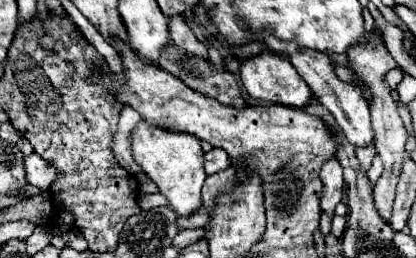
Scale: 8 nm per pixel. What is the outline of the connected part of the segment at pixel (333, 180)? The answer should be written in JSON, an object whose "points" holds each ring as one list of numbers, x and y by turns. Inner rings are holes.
{"points":[[329,159,325,161,325,165,319,171,319,179,323,183,323,191,321,191,321,209,325,213,333,213,335,207,341,203,343,199,343,167,339,165,337,159]]}

